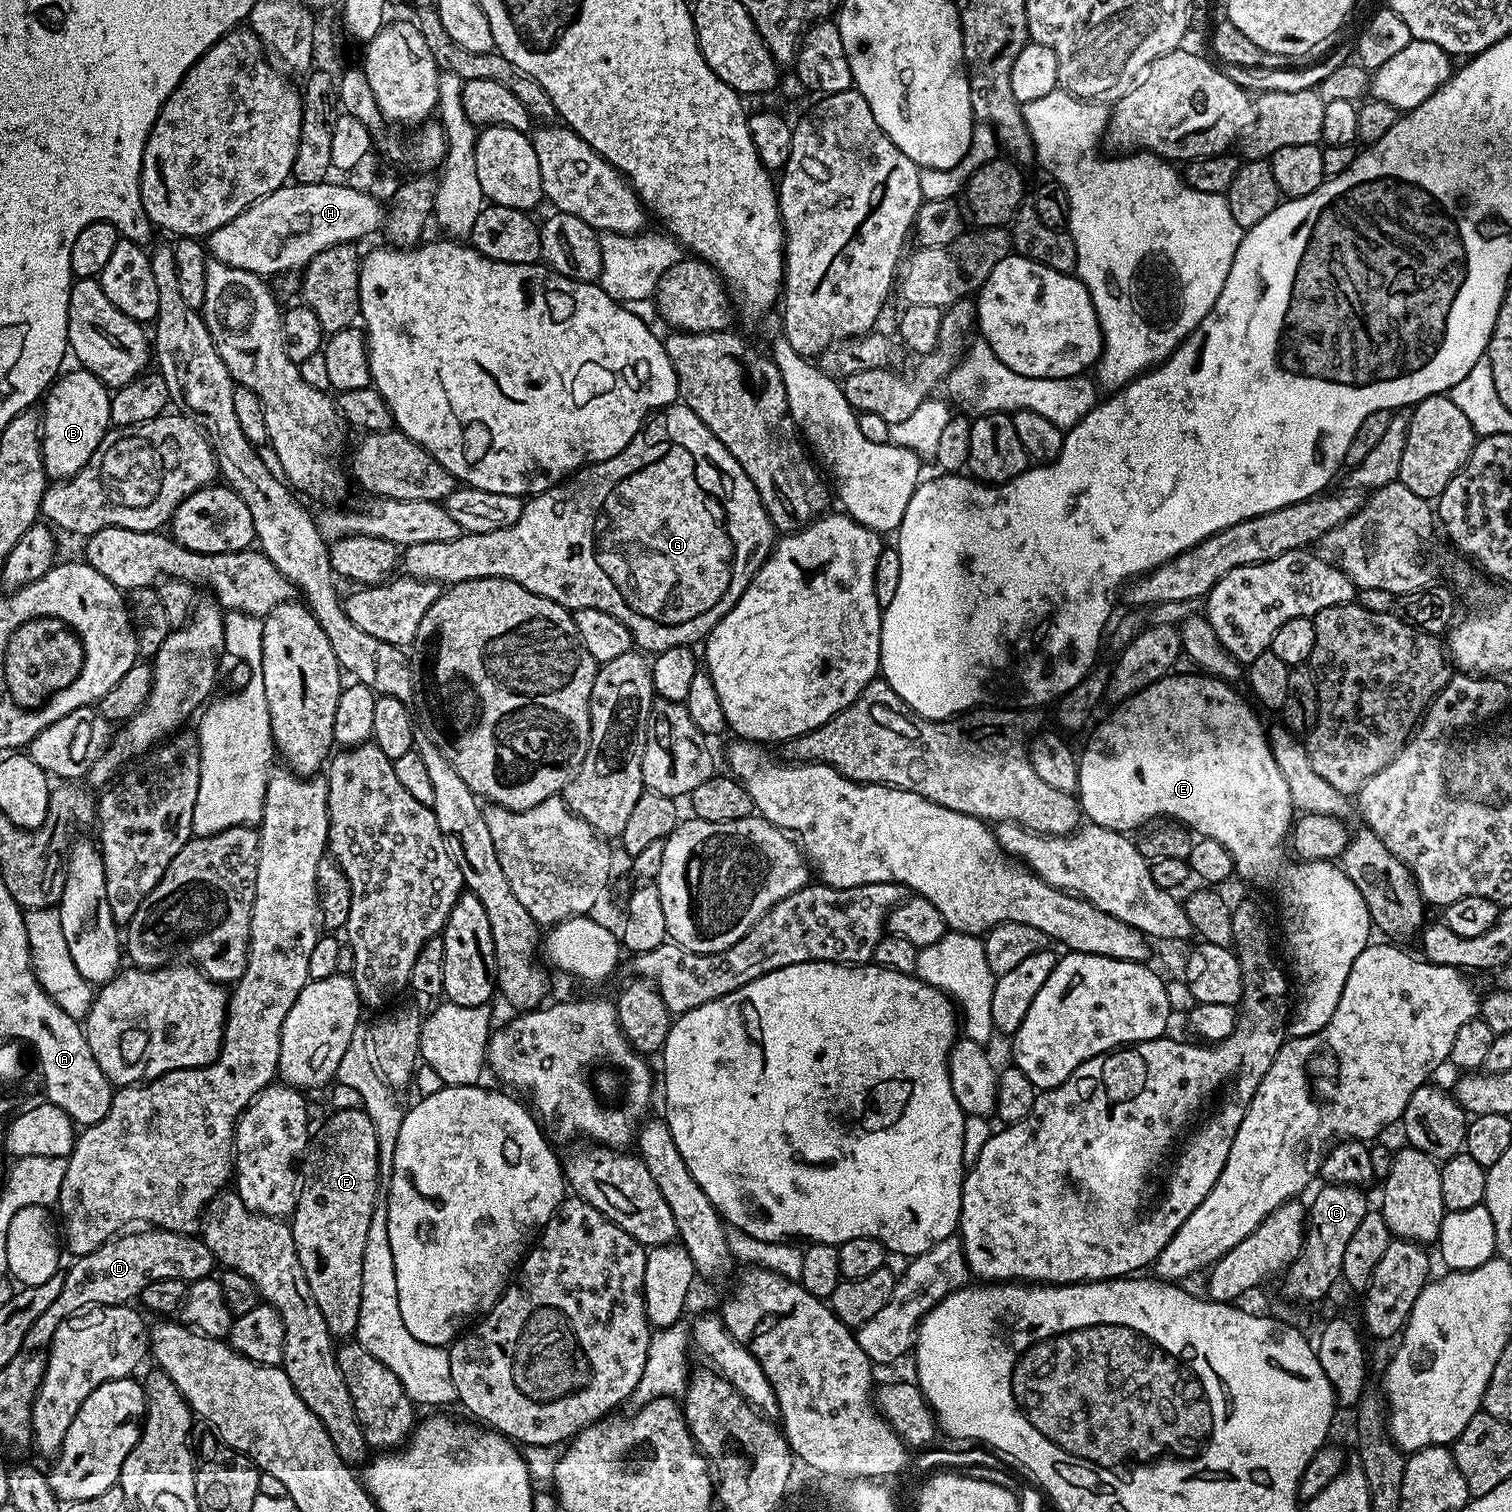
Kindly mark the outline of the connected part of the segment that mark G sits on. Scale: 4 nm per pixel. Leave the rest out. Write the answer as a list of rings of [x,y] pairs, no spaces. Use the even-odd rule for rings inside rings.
[[[677,402],[657,411],[641,428],[640,433],[621,452],[614,454],[614,458],[606,458],[597,464],[577,468],[571,476],[561,480],[550,490],[531,497],[525,503],[522,514],[518,522],[514,522],[514,526],[489,532],[470,532],[446,542],[407,545],[402,552],[402,572],[403,575],[412,576],[416,580],[433,580],[435,584],[441,586],[451,586],[474,578],[506,578],[518,582],[518,586],[526,586],[526,590],[542,598],[558,602],[569,610],[577,608],[606,610],[606,614],[614,614],[614,618],[618,618],[618,622],[622,622],[626,630],[630,630],[637,649],[655,654],[662,650],[670,650],[670,646],[683,644],[692,646],[695,645],[695,640],[703,641],[707,637],[712,627],[738,602],[738,598],[742,598],[746,586],[750,586],[754,574],[772,552],[778,539],[778,531],[776,532],[772,524],[775,524],[773,517],[769,516],[756,484],[750,482],[746,470],[742,470],[734,454],[730,454],[730,450],[726,450],[726,446],[722,446],[722,442],[714,438],[706,422],[702,422],[698,414],[694,414],[694,410],[687,408],[683,402]]]

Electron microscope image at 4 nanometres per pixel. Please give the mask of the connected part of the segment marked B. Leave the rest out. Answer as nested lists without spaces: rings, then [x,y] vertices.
[[[83,370],[75,371],[65,371],[49,387],[42,400],[44,408],[42,407],[40,449],[44,459],[44,472],[52,482],[68,480],[78,474],[78,470],[90,462],[90,454],[98,450],[98,442],[102,442],[104,433],[110,427],[112,398],[108,385],[103,384],[94,374]]]

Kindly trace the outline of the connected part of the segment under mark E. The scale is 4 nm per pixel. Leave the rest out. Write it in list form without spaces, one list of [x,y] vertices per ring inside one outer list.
[[[1176,675],[1163,676],[1129,700],[1117,703],[1113,707],[1116,709],[1091,729],[1092,737],[1084,753],[1081,751],[1078,756],[1080,811],[1087,823],[1125,834],[1135,833],[1147,820],[1157,816],[1171,816],[1203,839],[1222,842],[1232,856],[1237,877],[1272,888],[1280,907],[1280,928],[1284,931],[1284,948],[1288,951],[1287,967],[1294,981],[1294,1007],[1290,1012],[1287,1035],[1299,1038],[1318,1034],[1326,1022],[1334,1018],[1338,998],[1342,998],[1346,978],[1350,978],[1350,966],[1354,966],[1354,958],[1368,947],[1368,935],[1374,932],[1366,902],[1362,902],[1358,886],[1346,878],[1339,863],[1284,860],[1286,848],[1280,843],[1289,839],[1294,823],[1290,786],[1286,786],[1286,778],[1282,778],[1278,764],[1274,762],[1265,725],[1260,725],[1256,717],[1257,709],[1251,703],[1248,705],[1232,689],[1235,687],[1231,683],[1215,676]]]

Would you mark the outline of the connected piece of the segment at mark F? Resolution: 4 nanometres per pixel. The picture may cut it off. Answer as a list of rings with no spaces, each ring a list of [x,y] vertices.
[[[363,1107],[357,1108],[338,1108],[331,1113],[330,1117],[322,1128],[311,1137],[308,1147],[301,1159],[298,1168],[298,1183],[296,1192],[295,1210],[290,1218],[290,1227],[294,1234],[295,1249],[298,1250],[298,1258],[301,1263],[302,1272],[309,1283],[310,1294],[314,1297],[314,1302],[318,1305],[318,1310],[322,1310],[322,1318],[326,1320],[328,1333],[334,1338],[348,1338],[355,1333],[358,1326],[358,1310],[362,1310],[362,1254],[366,1254],[366,1234],[370,1231],[370,1222],[374,1214],[378,1189],[382,1184],[378,1174],[378,1138],[374,1134],[374,1126],[370,1117],[364,1113]]]

